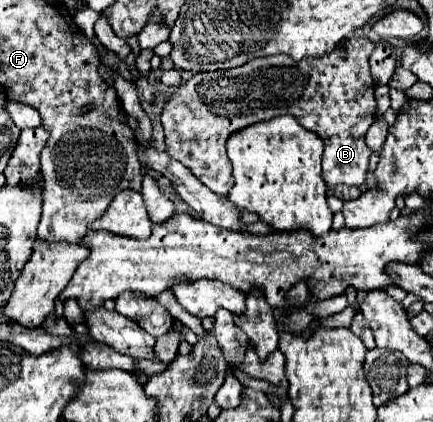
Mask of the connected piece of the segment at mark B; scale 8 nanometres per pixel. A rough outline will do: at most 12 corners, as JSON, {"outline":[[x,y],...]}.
{"outline":[[368,38],[200,72],[166,100],[174,160],[232,188],[228,136],[292,114],[328,188],[362,186]]}

